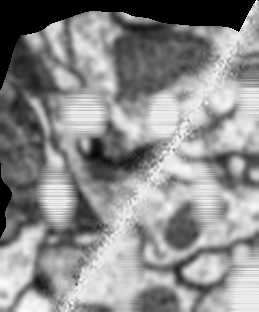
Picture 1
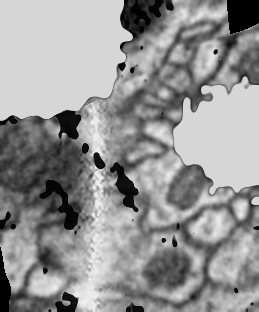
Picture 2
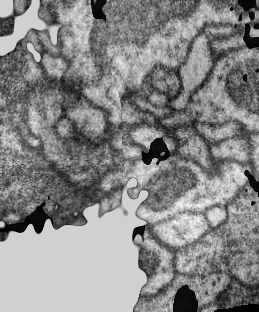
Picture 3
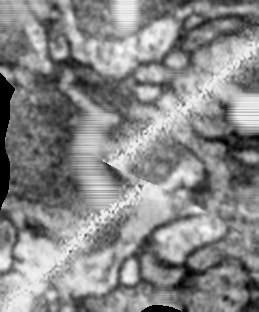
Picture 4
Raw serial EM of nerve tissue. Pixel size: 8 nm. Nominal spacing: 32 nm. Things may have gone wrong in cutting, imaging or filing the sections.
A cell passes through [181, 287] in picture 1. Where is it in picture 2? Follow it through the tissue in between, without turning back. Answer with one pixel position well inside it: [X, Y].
[165, 266]

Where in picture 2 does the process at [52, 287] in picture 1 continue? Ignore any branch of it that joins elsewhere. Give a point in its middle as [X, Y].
[62, 244]

